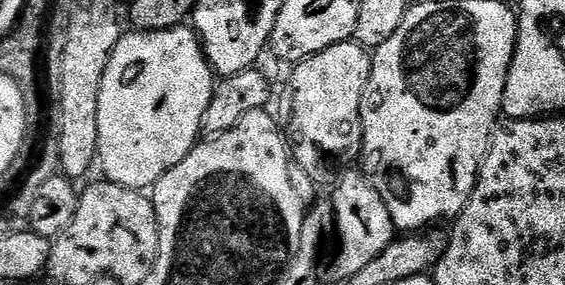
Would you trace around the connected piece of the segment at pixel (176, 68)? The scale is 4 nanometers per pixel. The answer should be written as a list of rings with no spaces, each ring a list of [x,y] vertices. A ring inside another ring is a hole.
[[[189,25],[173,26],[167,30],[140,30],[123,33],[108,60],[108,68],[104,72],[104,84],[100,84],[100,128],[98,129],[97,161],[100,163],[100,170],[102,166],[103,172],[106,173],[103,175],[109,181],[126,186],[130,190],[145,191],[147,188],[153,187],[155,182],[161,180],[173,166],[180,164],[180,160],[184,160],[184,156],[188,156],[191,150],[198,145],[200,135],[203,133],[205,113],[208,112],[209,104],[212,103],[215,87],[215,72],[210,66],[210,61],[206,59],[206,53],[202,51],[202,41],[198,39],[197,34]]]

